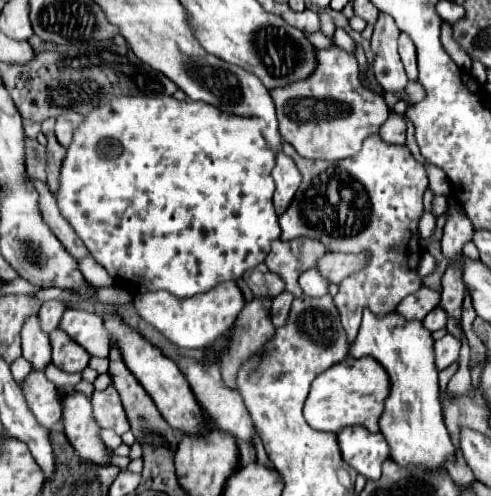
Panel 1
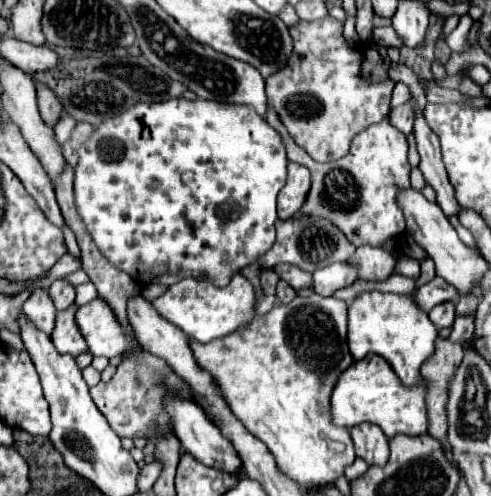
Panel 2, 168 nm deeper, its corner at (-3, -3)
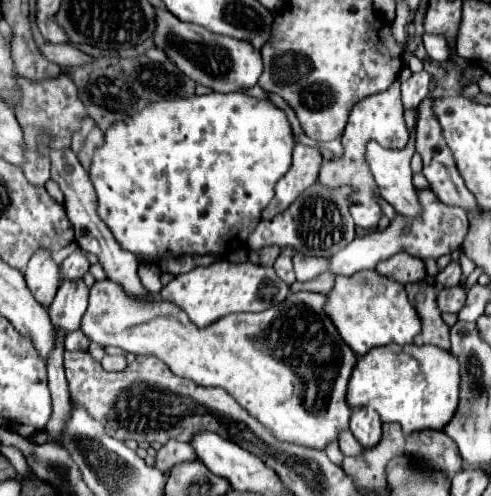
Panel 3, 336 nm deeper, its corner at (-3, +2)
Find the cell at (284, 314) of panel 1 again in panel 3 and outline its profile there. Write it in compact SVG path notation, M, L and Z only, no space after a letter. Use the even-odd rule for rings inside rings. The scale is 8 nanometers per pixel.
M286 248L286 250L280 252L278 260L274 262L274 270L276 270L276 274L282 276L282 280L284 280L288 286L296 280L296 278L294 278L294 270L292 270L292 256L294 256L294 252Z

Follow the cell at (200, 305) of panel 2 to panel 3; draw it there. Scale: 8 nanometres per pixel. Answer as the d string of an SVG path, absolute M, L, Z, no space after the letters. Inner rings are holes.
M218 260L210 266L196 266L190 272L174 276L174 280L162 288L160 298L180 306L180 310L184 310L196 326L204 328L226 314L262 312L274 304L284 302L286 294L288 286L276 276L274 268L264 268L252 262L234 264L228 260Z

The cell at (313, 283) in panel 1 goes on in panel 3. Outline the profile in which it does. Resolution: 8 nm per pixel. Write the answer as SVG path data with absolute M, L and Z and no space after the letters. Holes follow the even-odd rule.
M422 190L418 192L424 216L418 218L406 218L406 216L396 216L394 222L390 222L390 226L386 230L372 230L364 236L356 236L348 246L344 246L336 256L330 258L328 264L328 272L336 278L336 276L352 276L360 270L372 270L376 266L376 262L386 260L398 252L410 252L412 256L418 258L440 258L444 254L452 254L466 238L470 222L468 216L462 208L452 208L442 204L430 190Z

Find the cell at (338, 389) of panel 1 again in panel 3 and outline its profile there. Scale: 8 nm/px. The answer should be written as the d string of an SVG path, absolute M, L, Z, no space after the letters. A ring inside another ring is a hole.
M386 344L380 348L368 350L362 358L358 358L346 392L346 402L350 408L358 406L370 406L380 414L380 420L384 424L398 422L404 432L412 434L418 430L442 430L444 422L452 418L452 412L458 404L458 360L436 346L396 346Z

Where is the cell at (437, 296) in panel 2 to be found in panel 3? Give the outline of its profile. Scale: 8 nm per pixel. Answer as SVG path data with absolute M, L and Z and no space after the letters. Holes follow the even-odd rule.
M450 262L434 280L434 286L438 290L442 288L454 288L454 286L460 286L460 276L462 276L462 268L458 262Z

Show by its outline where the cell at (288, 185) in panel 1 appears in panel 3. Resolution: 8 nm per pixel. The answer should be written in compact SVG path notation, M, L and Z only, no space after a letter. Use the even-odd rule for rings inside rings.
M296 144L294 156L292 156L292 166L278 180L278 184L274 188L276 194L274 194L270 206L262 212L262 218L270 220L276 214L284 212L306 188L310 188L318 178L320 162L322 162L322 156L318 150L308 148L304 144Z

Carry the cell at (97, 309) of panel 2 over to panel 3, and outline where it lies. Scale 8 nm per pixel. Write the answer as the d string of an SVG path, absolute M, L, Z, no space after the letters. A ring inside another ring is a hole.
M102 280L90 288L90 304L80 330L100 346L118 346L132 354L160 356L174 374L190 378L200 386L224 388L250 416L256 416L276 440L326 450L330 442L338 442L340 434L348 430L350 408L346 404L346 384L356 364L356 354L336 332L330 316L324 312L324 304L324 294L298 292L290 294L284 304L276 304L260 314L232 314L208 328L198 328L174 304L164 300L138 302L124 294L120 284Z

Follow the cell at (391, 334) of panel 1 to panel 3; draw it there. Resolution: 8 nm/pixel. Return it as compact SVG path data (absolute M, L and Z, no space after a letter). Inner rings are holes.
M362 270L352 276L338 276L332 292L328 294L326 312L336 324L344 342L356 352L366 354L374 346L386 346L390 342L406 346L420 334L420 318L416 308L410 304L404 284L380 276L376 270Z

